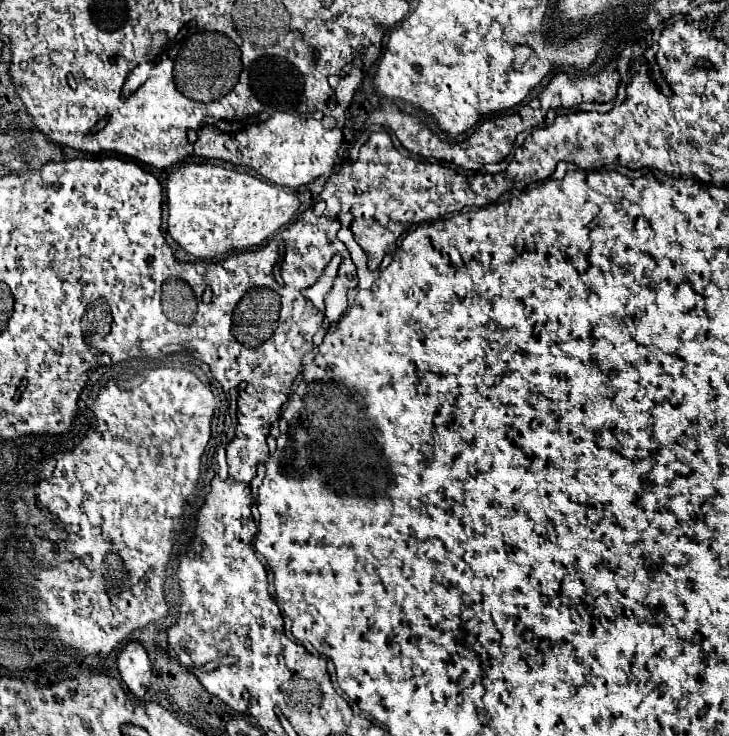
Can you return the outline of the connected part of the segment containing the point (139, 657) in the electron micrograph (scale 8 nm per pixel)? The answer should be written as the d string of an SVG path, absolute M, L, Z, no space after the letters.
M129 642L125 650L119 652L117 668L127 688L137 698L143 698L147 694L147 684L151 680L151 664L145 648L139 642Z

